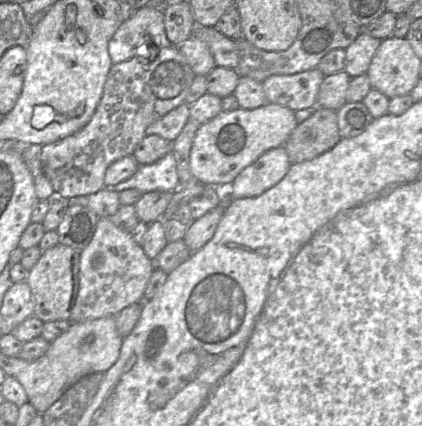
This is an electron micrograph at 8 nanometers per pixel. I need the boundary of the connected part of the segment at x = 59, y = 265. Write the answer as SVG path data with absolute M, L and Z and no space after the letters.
M58 243L42 252L37 263L29 270L27 283L34 298L34 314L43 323L68 320L79 290L80 252Z

